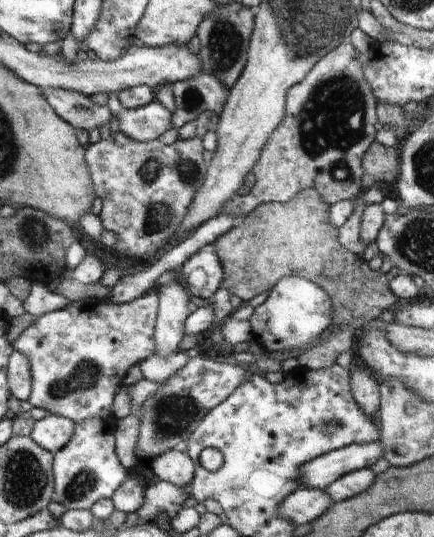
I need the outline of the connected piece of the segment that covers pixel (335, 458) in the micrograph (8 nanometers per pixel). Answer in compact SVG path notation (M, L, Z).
M380 441L365 445L351 444L339 448L309 464L301 467L299 488L325 489L335 480L363 468L370 468L373 463L383 457L383 447Z

